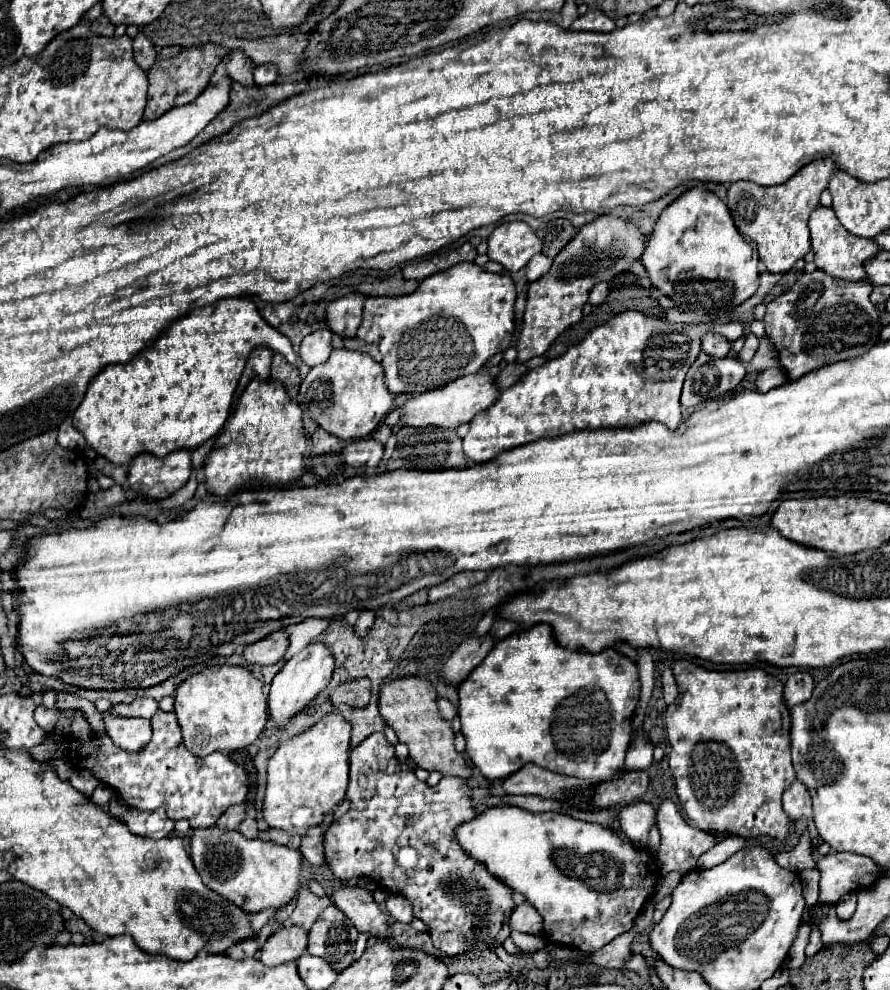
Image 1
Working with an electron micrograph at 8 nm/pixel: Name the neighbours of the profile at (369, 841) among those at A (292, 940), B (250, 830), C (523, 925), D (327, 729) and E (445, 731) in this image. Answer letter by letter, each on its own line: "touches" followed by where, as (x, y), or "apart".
A: apart
B: apart
C: touches (507, 919)
D: touches (348, 772)
E: touches (455, 775)

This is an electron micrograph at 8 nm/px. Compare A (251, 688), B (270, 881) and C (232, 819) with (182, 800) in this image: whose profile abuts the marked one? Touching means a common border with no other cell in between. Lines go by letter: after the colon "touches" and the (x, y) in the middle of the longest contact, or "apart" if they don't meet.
A: touches (185, 744)
B: touches (203, 827)
C: touches (227, 809)

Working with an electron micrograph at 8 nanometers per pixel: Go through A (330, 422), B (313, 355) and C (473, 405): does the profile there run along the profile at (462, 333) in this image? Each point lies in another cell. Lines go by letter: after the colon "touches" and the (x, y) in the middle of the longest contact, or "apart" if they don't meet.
A: touches (384, 380)
B: apart
C: touches (445, 384)

